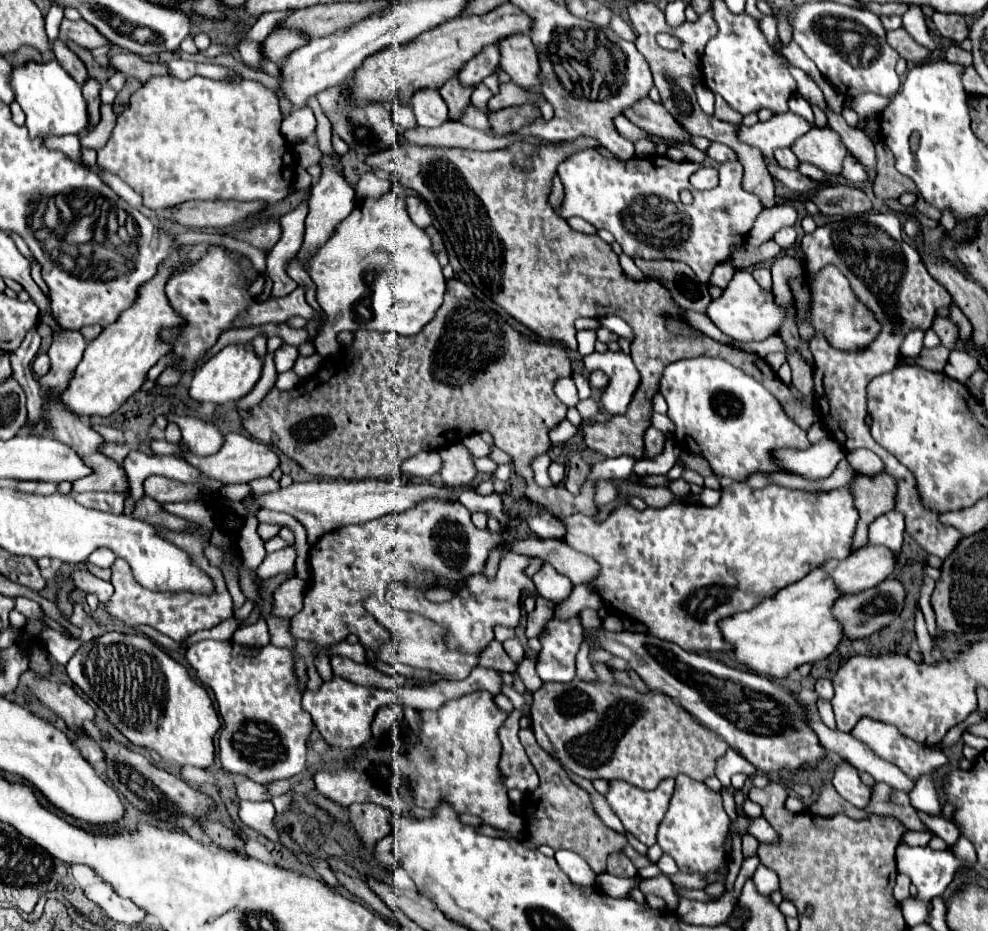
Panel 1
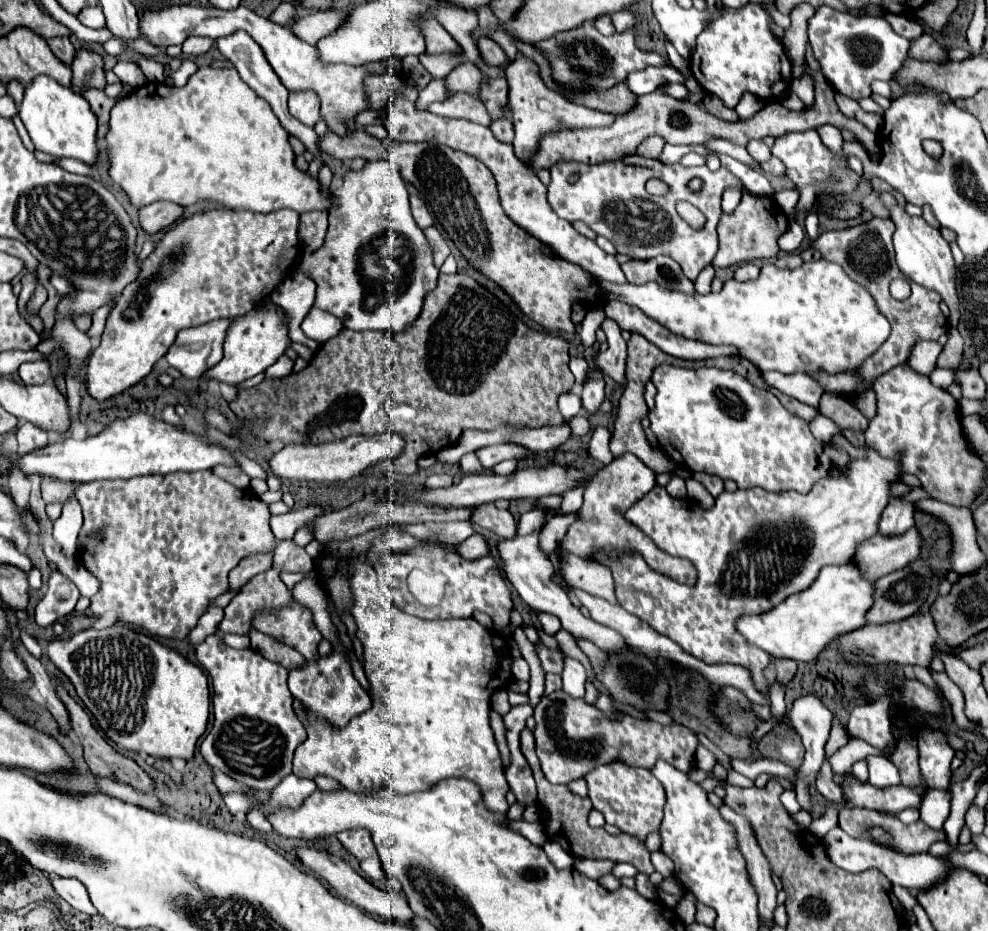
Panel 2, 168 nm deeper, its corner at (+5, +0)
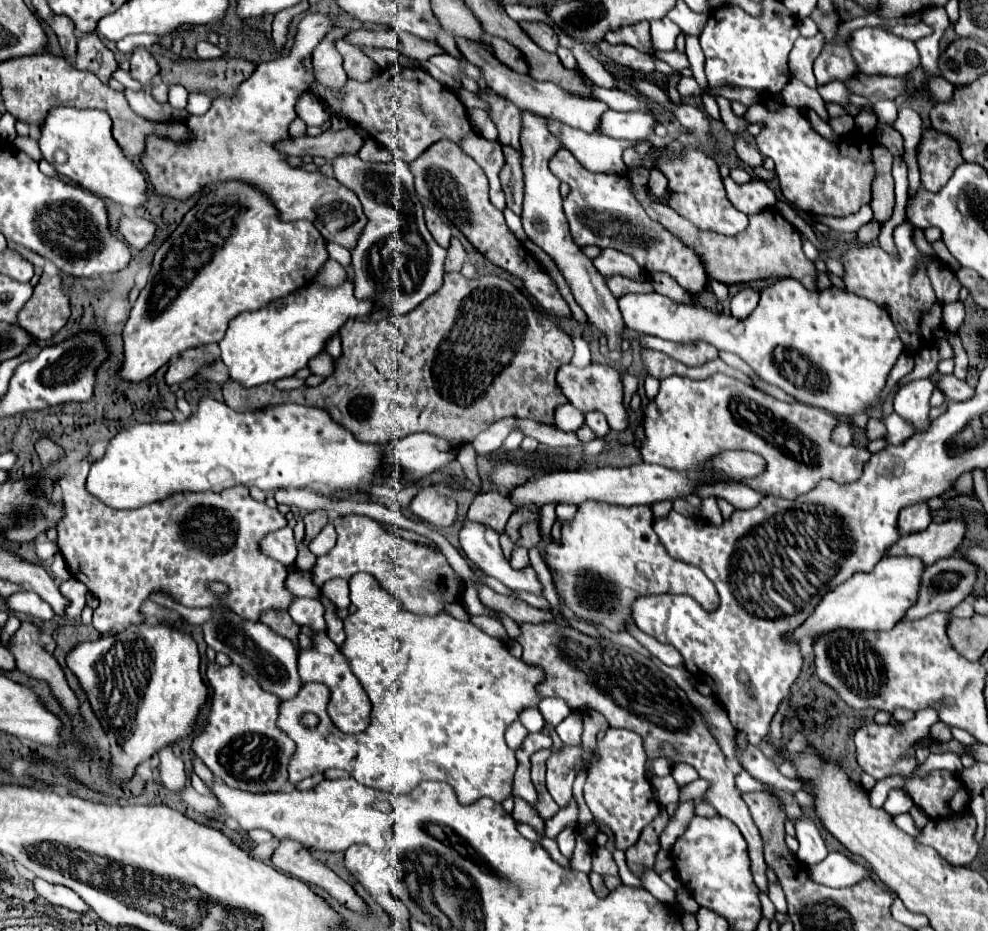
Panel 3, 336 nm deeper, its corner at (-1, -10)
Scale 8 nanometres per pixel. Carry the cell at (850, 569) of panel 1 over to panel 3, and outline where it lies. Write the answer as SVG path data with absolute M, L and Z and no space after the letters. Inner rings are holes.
M947 520L943 524L929 524L923 532L901 536L889 550L887 556L915 556L923 564L935 564L941 558L953 554L961 544L965 524L961 520Z

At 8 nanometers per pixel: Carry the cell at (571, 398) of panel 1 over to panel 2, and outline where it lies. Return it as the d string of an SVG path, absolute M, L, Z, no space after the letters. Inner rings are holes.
M573 392L563 394L559 398L559 410L561 410L565 420L571 420L573 416L577 416L581 412L581 398L577 394L573 394Z

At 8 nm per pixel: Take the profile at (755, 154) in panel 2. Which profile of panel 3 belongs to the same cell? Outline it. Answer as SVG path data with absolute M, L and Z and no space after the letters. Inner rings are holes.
M737 140L735 142L735 152L737 156L751 168L757 168L757 166L763 166L763 156L761 152L751 144L751 142L745 142L745 140Z

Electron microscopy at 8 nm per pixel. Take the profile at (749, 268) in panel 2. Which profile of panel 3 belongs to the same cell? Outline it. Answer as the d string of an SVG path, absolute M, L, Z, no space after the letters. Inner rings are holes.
M743 286L733 298L731 298L731 314L735 318L747 318L759 302L759 290L751 286Z

